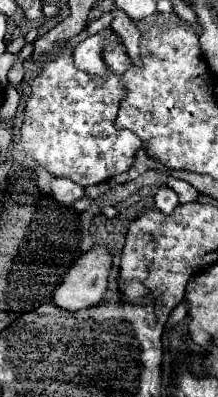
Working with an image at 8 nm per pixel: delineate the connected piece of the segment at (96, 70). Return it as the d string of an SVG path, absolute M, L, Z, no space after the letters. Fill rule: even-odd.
M104 28L98 34L88 36L74 50L76 68L86 74L94 74L98 78L112 78L114 72L108 70L108 66L104 62L104 52L108 48L118 46L120 42L122 42L120 36L112 28Z

